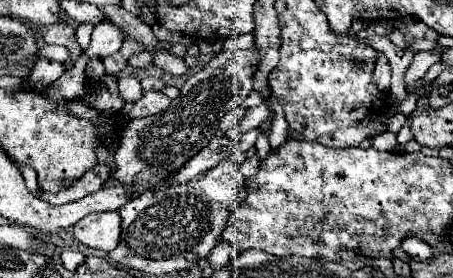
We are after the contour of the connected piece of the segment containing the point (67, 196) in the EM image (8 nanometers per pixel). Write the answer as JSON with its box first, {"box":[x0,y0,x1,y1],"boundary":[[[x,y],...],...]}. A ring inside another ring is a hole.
{"box":[39,165,111,205],"boundary":[[[95,165],[95,169],[89,169],[79,181],[75,181],[75,185],[71,189],[63,189],[63,193],[41,193],[39,197],[53,203],[53,205],[63,205],[63,203],[71,203],[71,201],[79,201],[85,195],[101,189],[107,179],[111,177],[109,169],[105,165]]]}

